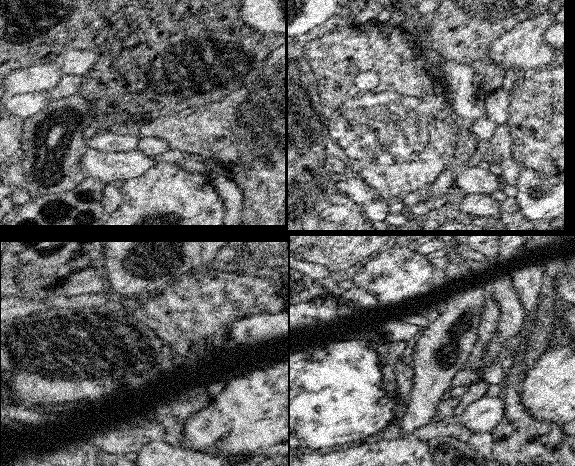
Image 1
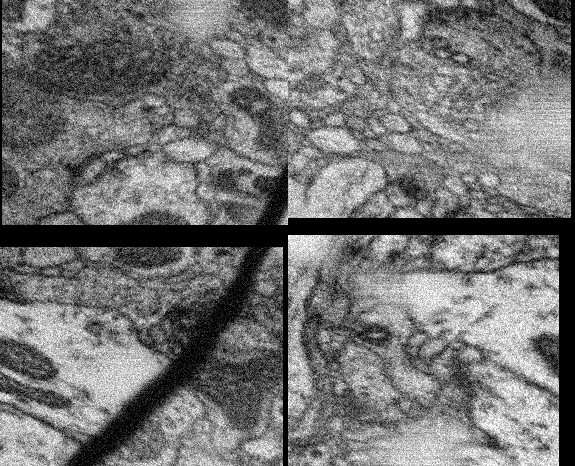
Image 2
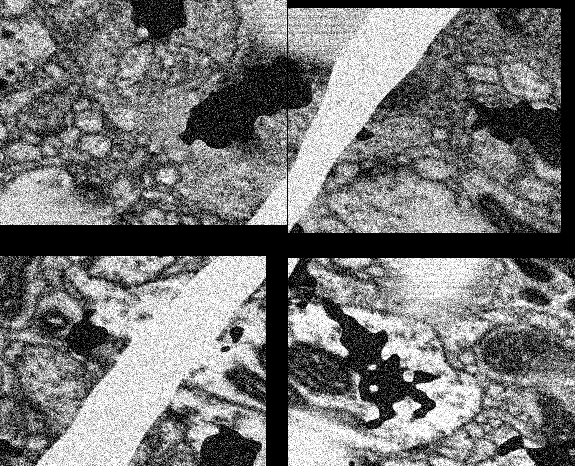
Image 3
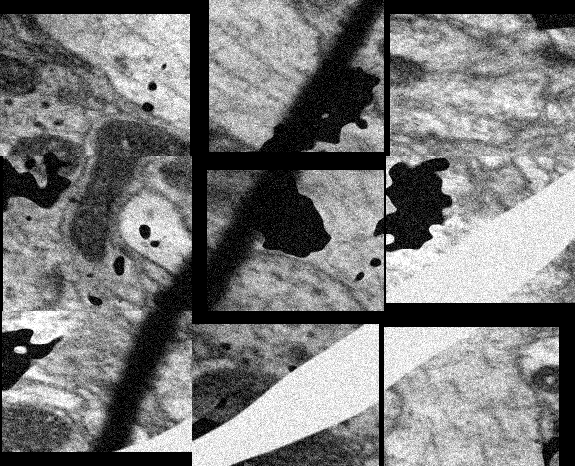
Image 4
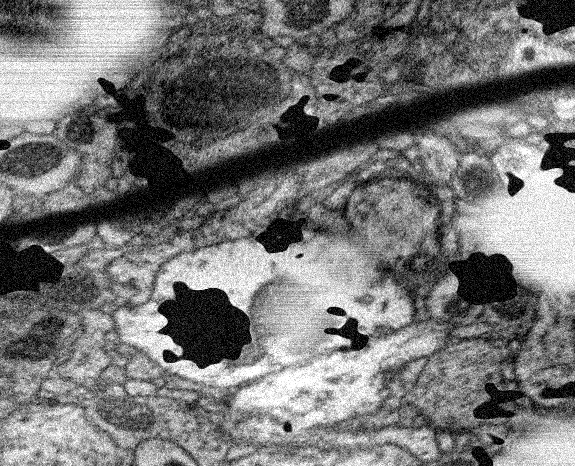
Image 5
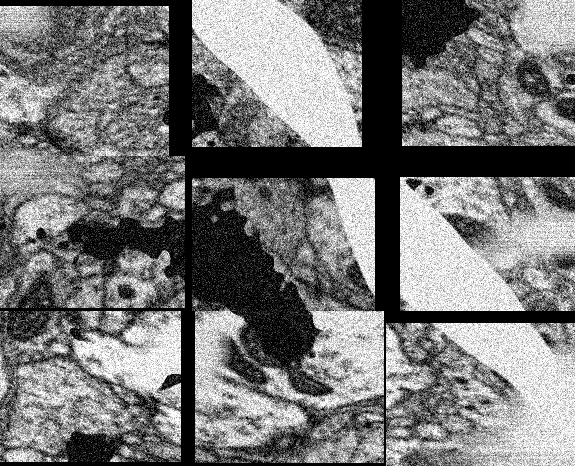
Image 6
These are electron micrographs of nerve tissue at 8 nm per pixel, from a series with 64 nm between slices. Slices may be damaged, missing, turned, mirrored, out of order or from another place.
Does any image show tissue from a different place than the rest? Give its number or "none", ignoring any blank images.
4

